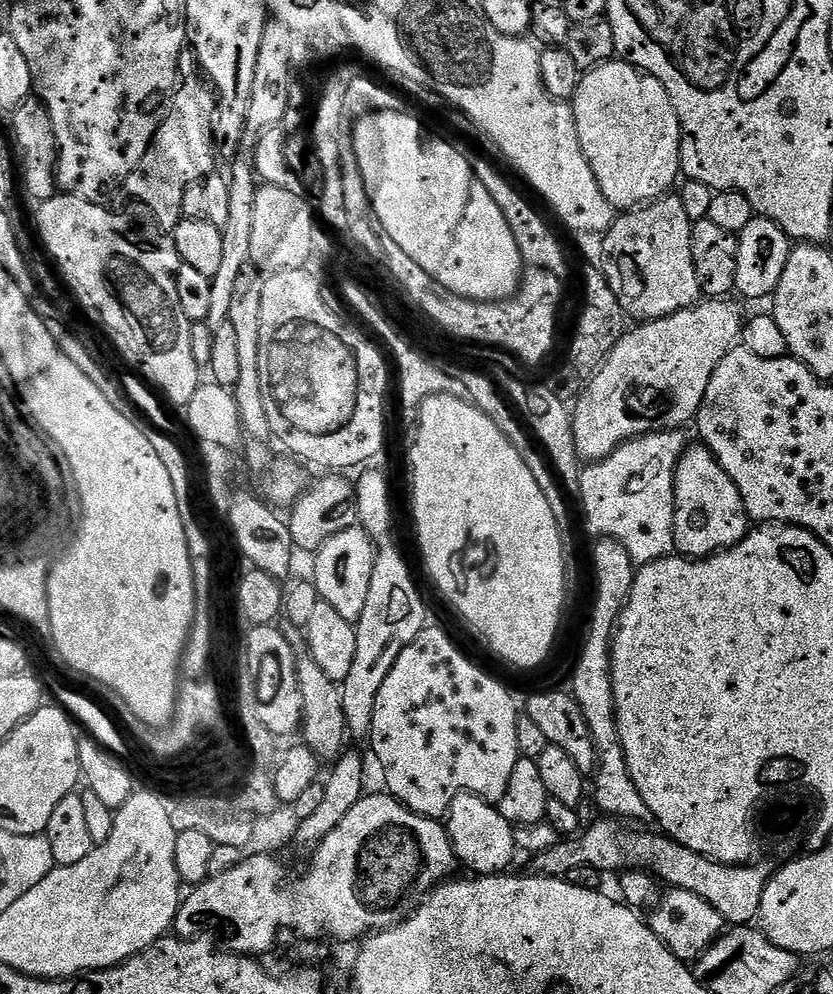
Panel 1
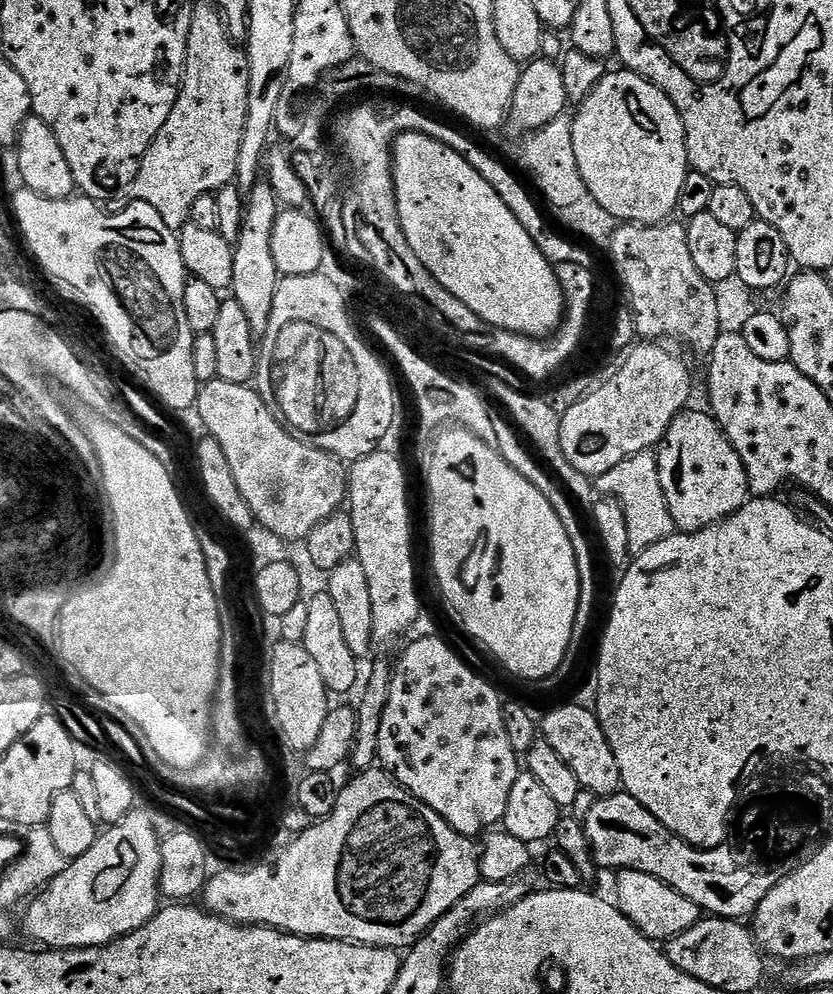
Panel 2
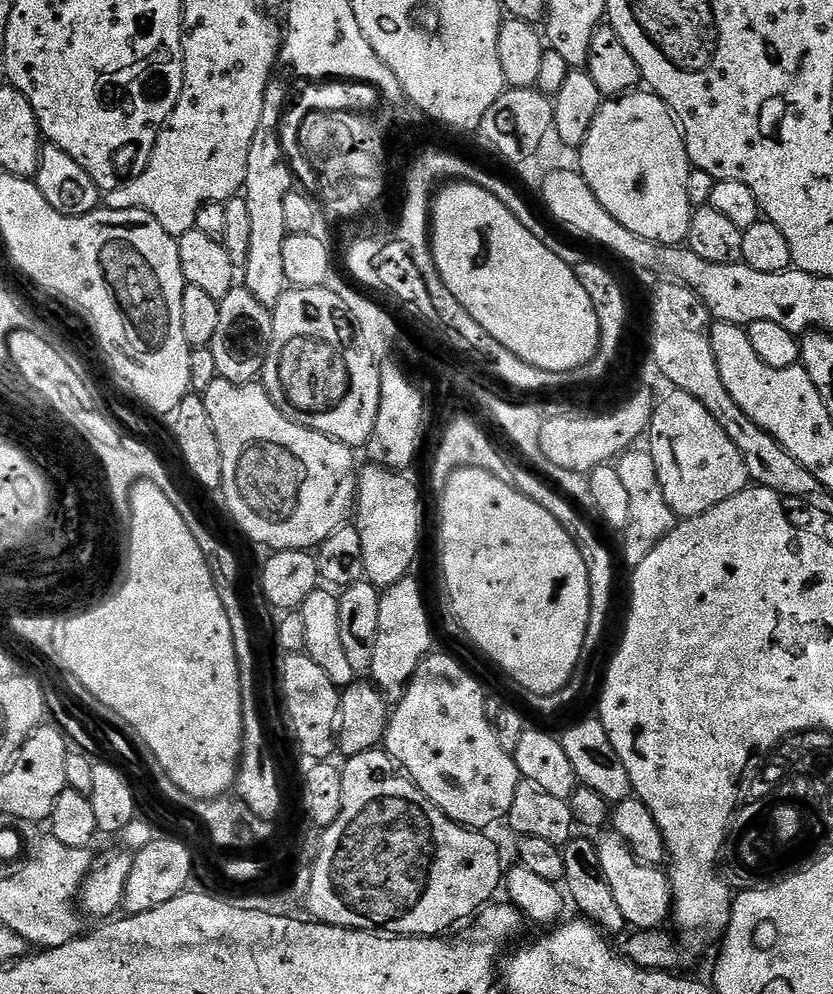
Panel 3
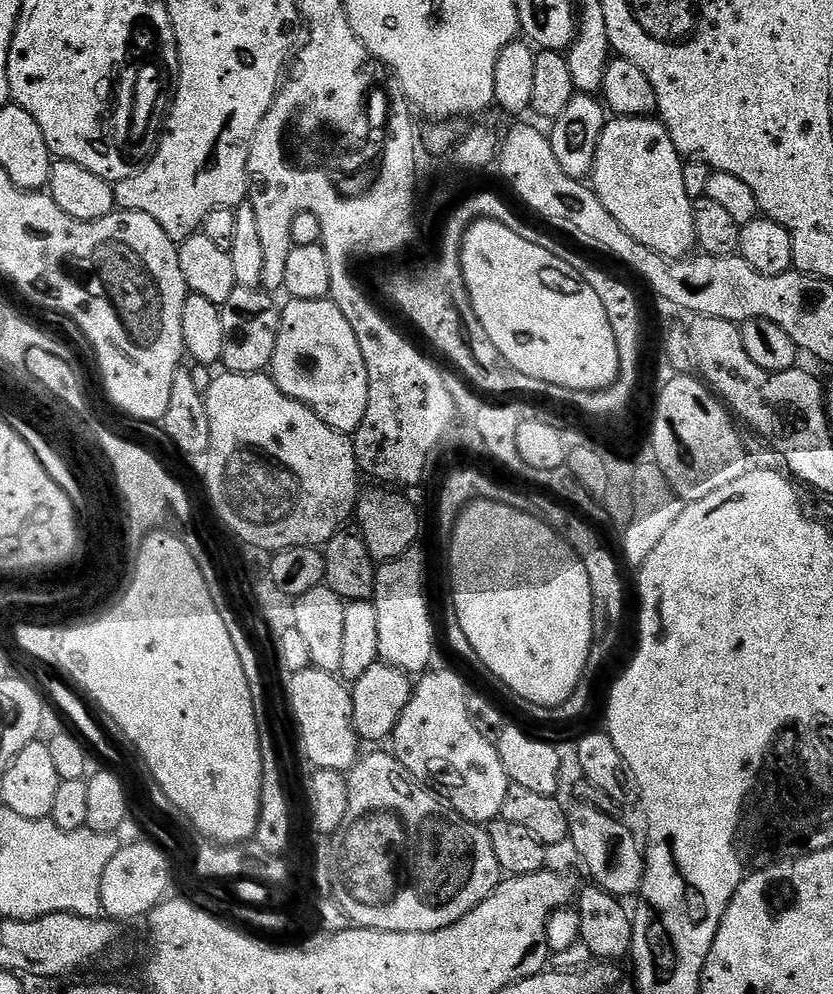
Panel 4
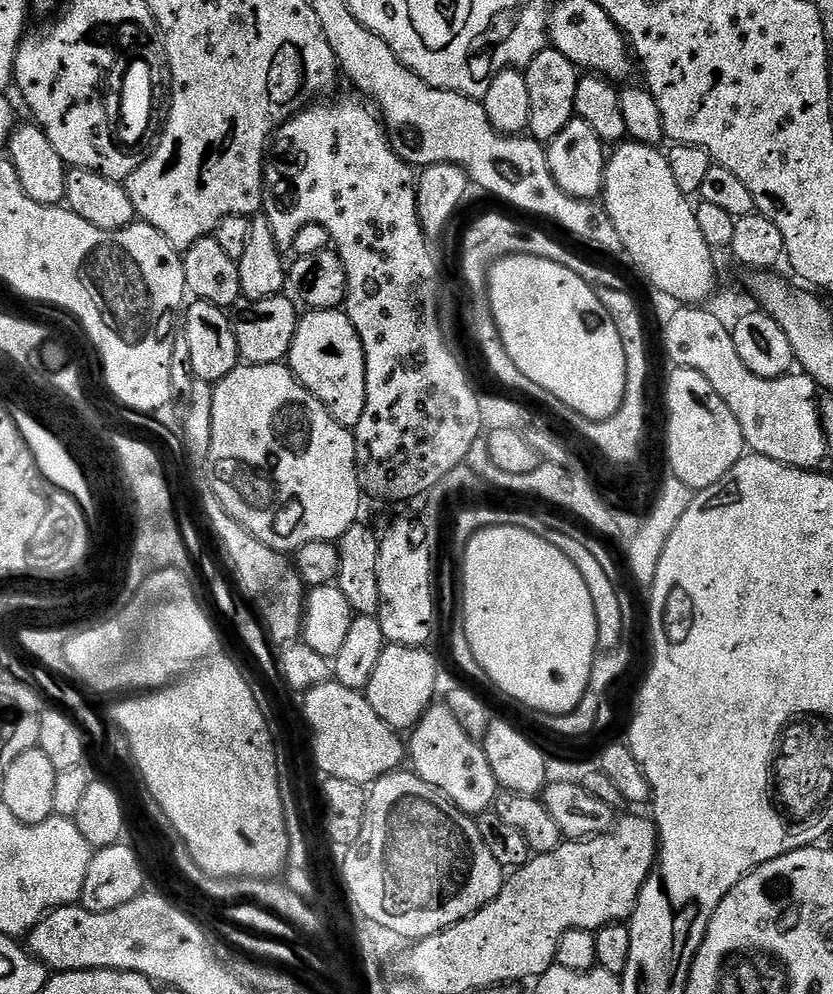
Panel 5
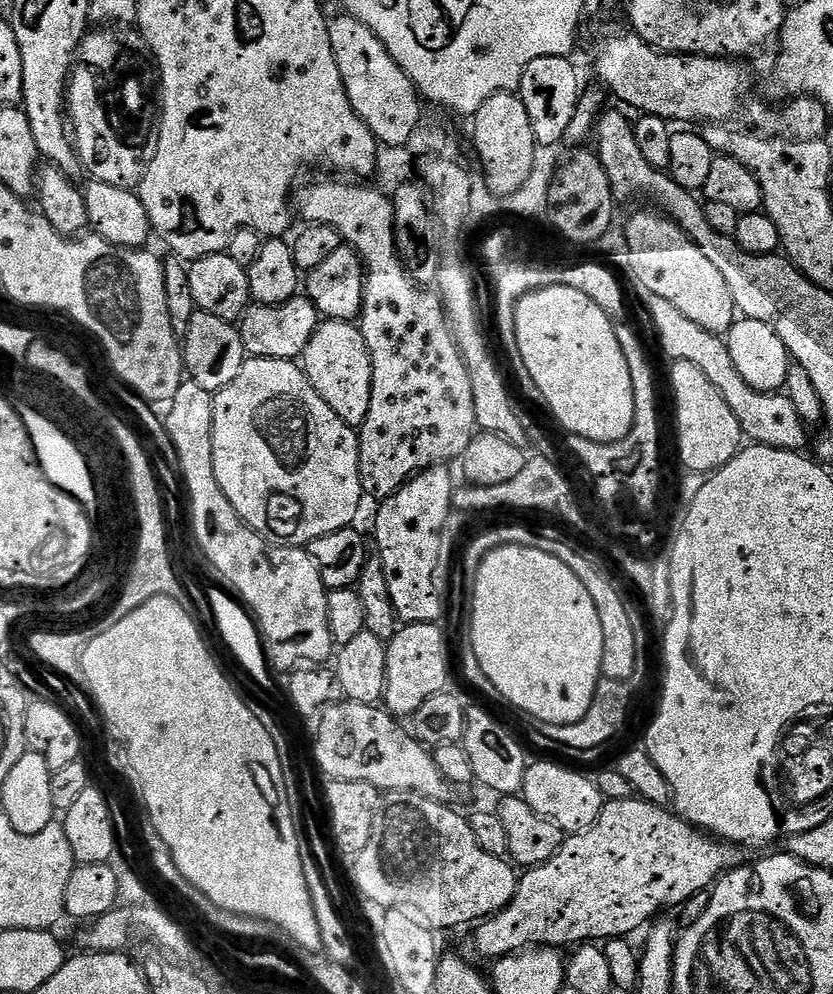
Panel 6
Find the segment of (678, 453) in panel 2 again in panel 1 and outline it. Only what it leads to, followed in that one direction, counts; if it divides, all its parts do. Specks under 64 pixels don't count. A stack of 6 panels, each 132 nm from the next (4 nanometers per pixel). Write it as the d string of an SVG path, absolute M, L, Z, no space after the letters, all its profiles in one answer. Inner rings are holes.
M703 443L685 447L680 455L680 461L676 463L676 525L674 526L675 551L681 556L689 558L703 558L712 556L715 552L723 552L748 535L750 531L750 517L746 506L742 502L742 494L738 494L738 486L726 474L726 470L717 462L716 455Z

